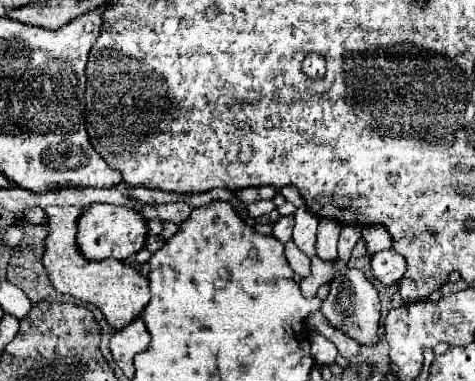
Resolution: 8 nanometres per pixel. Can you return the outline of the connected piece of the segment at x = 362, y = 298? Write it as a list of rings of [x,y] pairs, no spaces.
[[[345,269],[331,283],[331,291],[329,291],[327,299],[323,301],[321,311],[323,311],[323,315],[327,317],[327,321],[335,329],[339,329],[345,335],[349,335],[351,339],[355,339],[361,347],[371,347],[371,345],[375,345],[379,341],[377,329],[379,329],[379,319],[381,319],[381,301],[379,301],[377,289],[363,275],[363,271],[359,271],[359,269]]]

